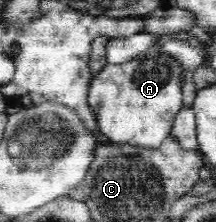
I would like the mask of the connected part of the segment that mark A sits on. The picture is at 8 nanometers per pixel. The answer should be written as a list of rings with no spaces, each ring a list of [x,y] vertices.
[[[164,51],[154,58],[141,56],[126,63],[106,64],[89,87],[89,106],[96,111],[103,141],[152,149],[170,137],[173,121],[183,106],[181,87],[185,71]]]

